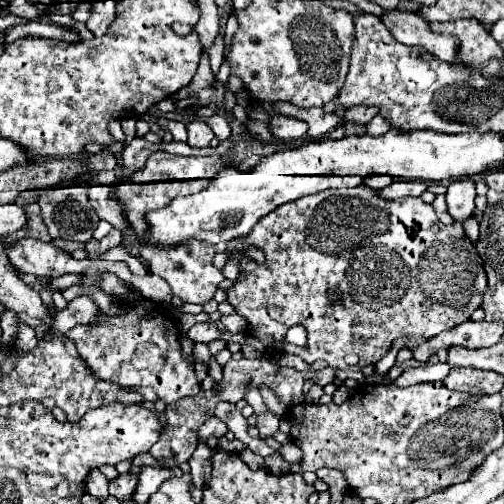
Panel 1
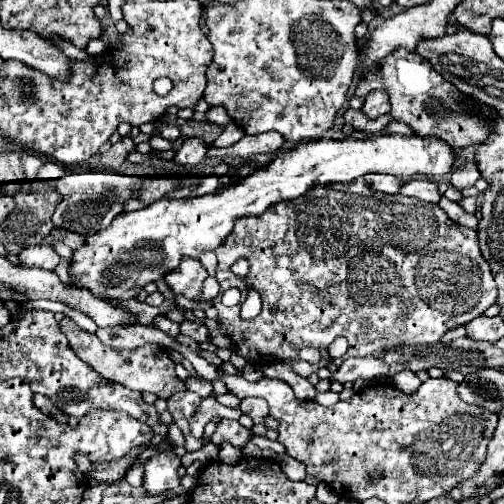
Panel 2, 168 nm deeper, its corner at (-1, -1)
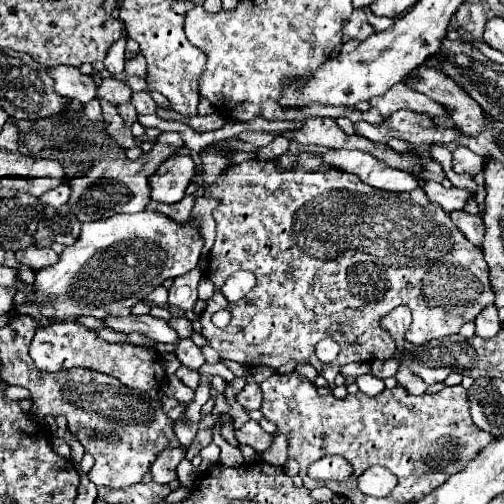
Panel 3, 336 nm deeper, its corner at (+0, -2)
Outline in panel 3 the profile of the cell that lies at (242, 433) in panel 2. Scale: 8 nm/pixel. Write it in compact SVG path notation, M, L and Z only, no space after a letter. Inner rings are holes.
M247 421L239 431L235 431L235 435L237 435L239 443L251 445L257 453L265 451L265 449L271 445L271 441L273 441L273 435L271 435L271 433L265 433L265 431L259 427L257 421Z

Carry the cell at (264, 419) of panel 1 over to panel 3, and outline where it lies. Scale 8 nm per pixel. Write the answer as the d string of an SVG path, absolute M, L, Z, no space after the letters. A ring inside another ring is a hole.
M249 381L243 391L237 395L237 401L245 407L245 409L259 409L261 407L261 387L255 381Z

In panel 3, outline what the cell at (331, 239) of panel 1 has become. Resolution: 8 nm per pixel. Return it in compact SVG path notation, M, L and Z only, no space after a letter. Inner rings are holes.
M289 152L283 154L275 161L249 159L243 165L231 165L227 169L227 173L211 187L205 189L205 197L209 199L217 199L219 205L213 209L213 219L217 223L217 237L215 237L215 245L209 253L209 263L205 269L207 279L215 285L215 293L207 299L207 309L201 313L201 335L207 339L209 347L213 347L223 361L237 361L245 367L257 367L257 365L269 365L269 367L281 367L287 361L297 361L297 363L309 363L313 365L317 371L323 371L323 363L315 357L315 345L323 339L323 337L331 337L339 343L341 353L335 359L335 365L347 365L347 363L363 363L363 361L375 361L375 359L391 359L397 351L395 341L391 339L391 335L387 331L381 329L379 319L385 317L391 309L395 309L397 305L407 305L413 313L413 323L409 327L409 331L405 333L405 339L411 345L423 345L429 343L431 339L441 339L453 333L459 333L461 325L467 321L475 321L477 313L485 307L491 305L495 301L495 293L489 285L489 267L483 259L481 249L477 249L473 243L469 243L465 239L465 235L453 225L449 213L445 213L439 205L429 203L429 197L425 195L423 189L415 189L411 193L389 193L389 191L381 191L375 189L371 185L365 185L359 181L357 175L351 173L343 173L337 169L323 169L323 171L296 171L301 169L302 163L297 155ZM239 269L247 269L255 275L257 283L255 287L239 301L229 303L225 299L225 295L221 293L221 287L225 285L225 281ZM221 309L229 309L231 311L231 321L225 329L219 329L213 325L211 317L221 311Z

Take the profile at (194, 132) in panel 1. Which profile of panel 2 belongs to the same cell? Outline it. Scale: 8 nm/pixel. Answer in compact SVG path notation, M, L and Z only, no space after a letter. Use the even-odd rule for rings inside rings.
M192 136L192 138L186 138L182 142L174 160L178 164L184 164L184 166L196 166L204 160L206 150L208 150L208 144L204 142L204 138L202 136Z

